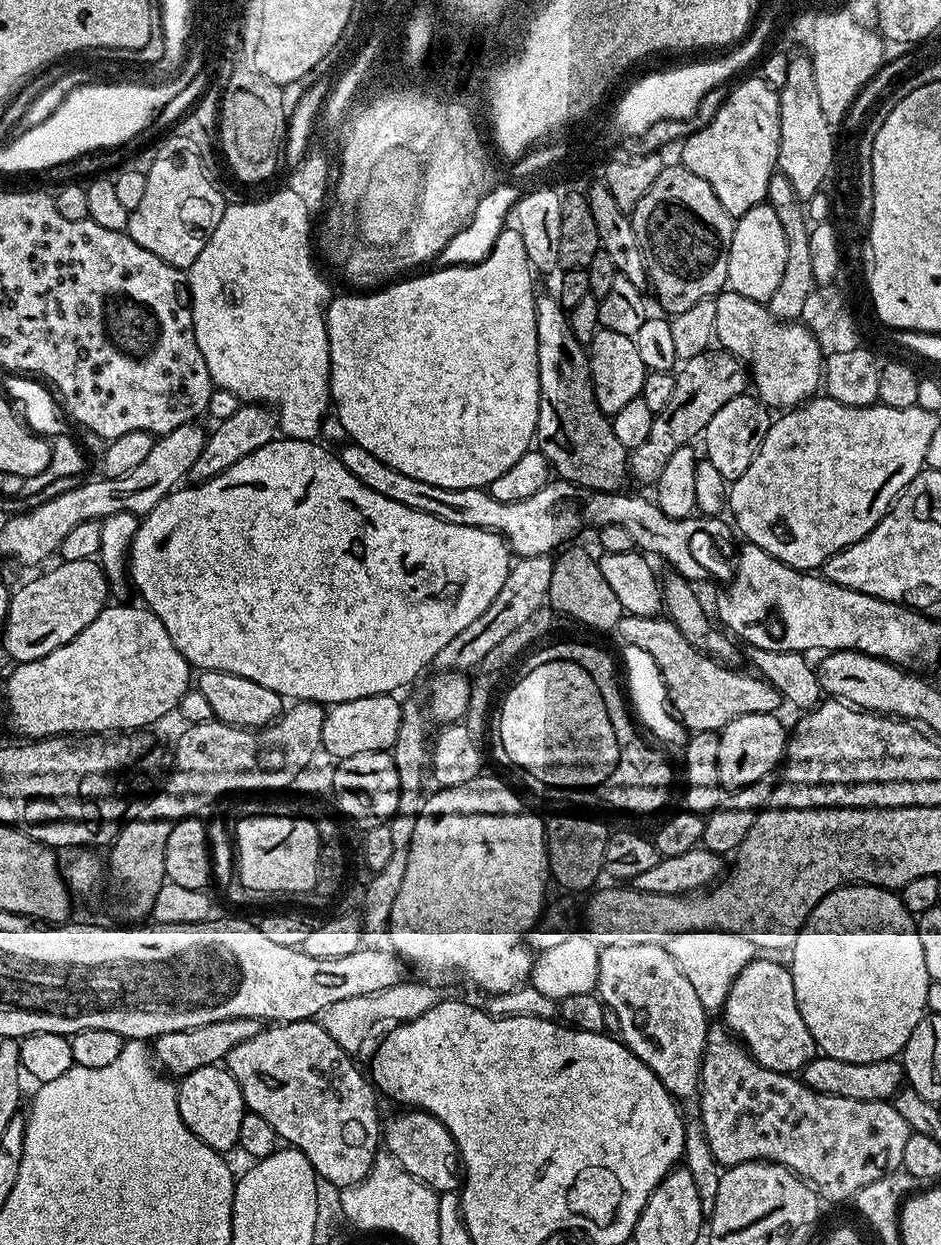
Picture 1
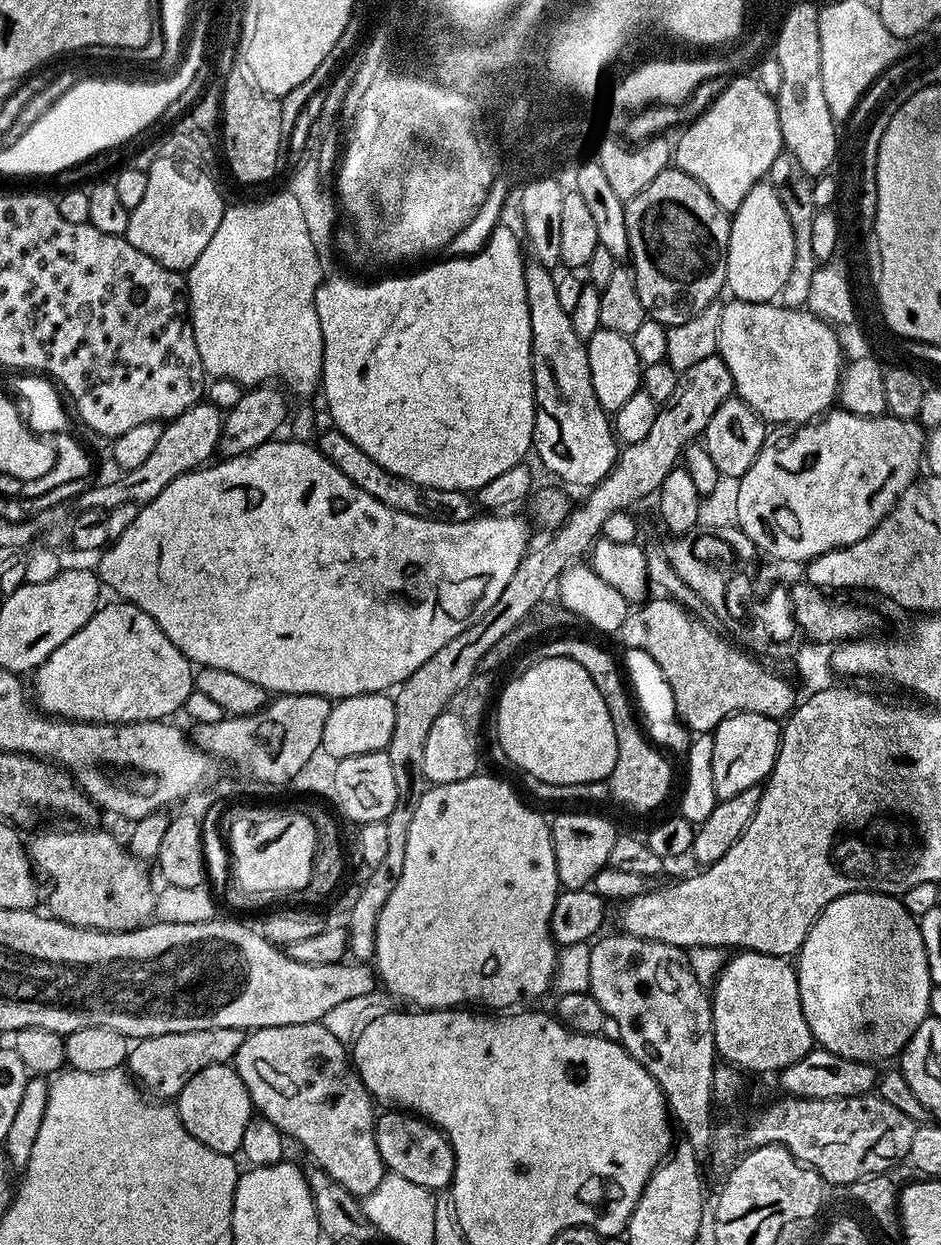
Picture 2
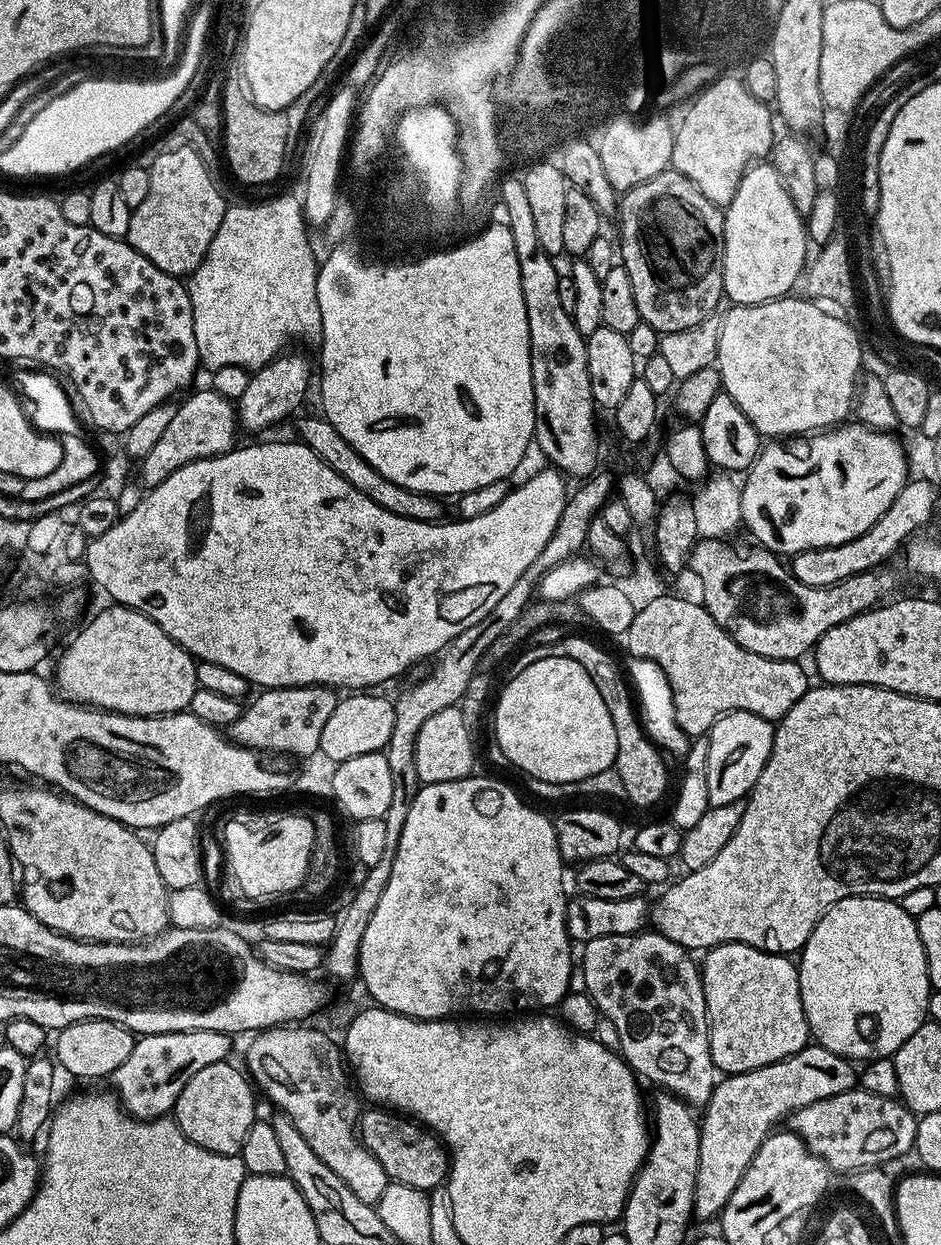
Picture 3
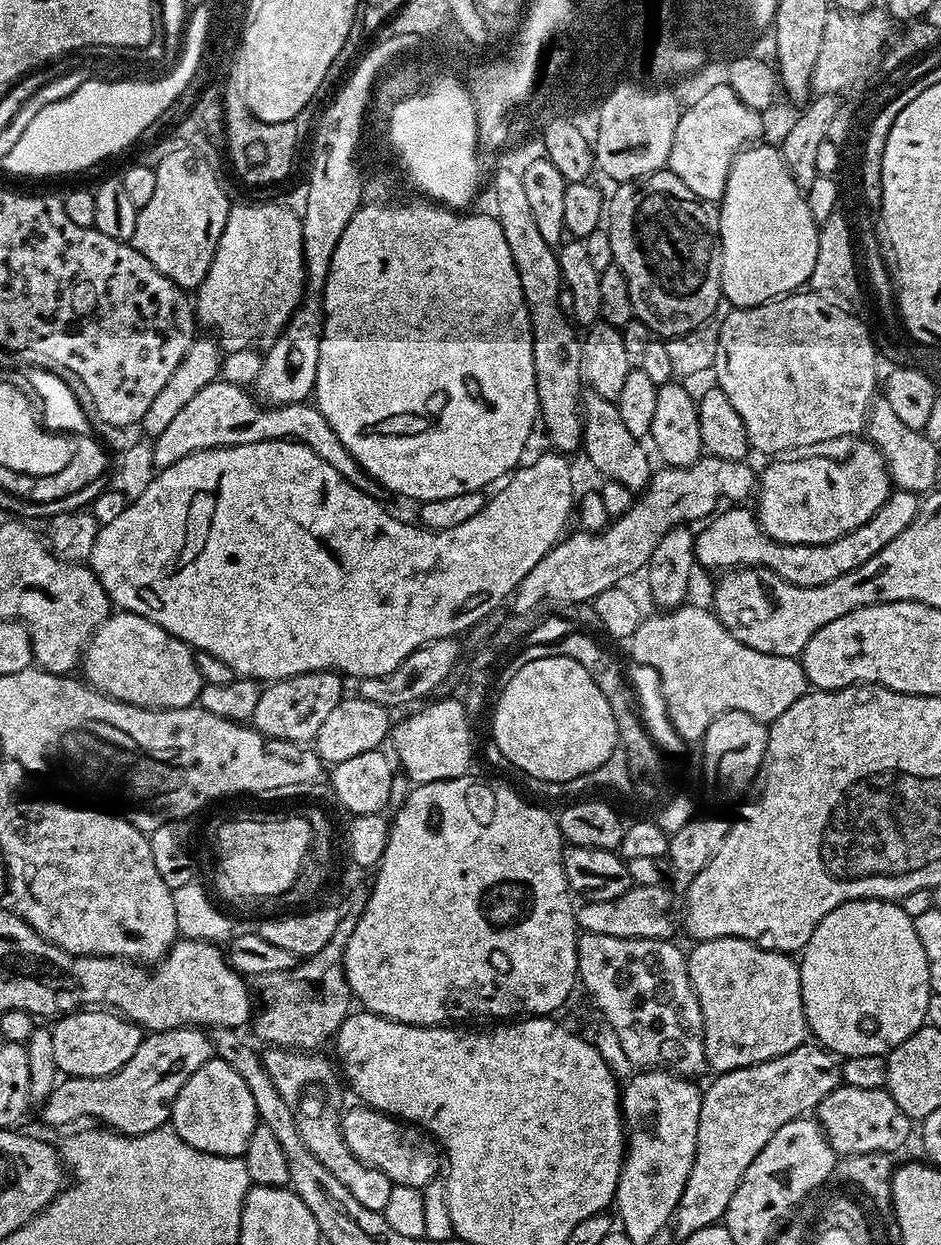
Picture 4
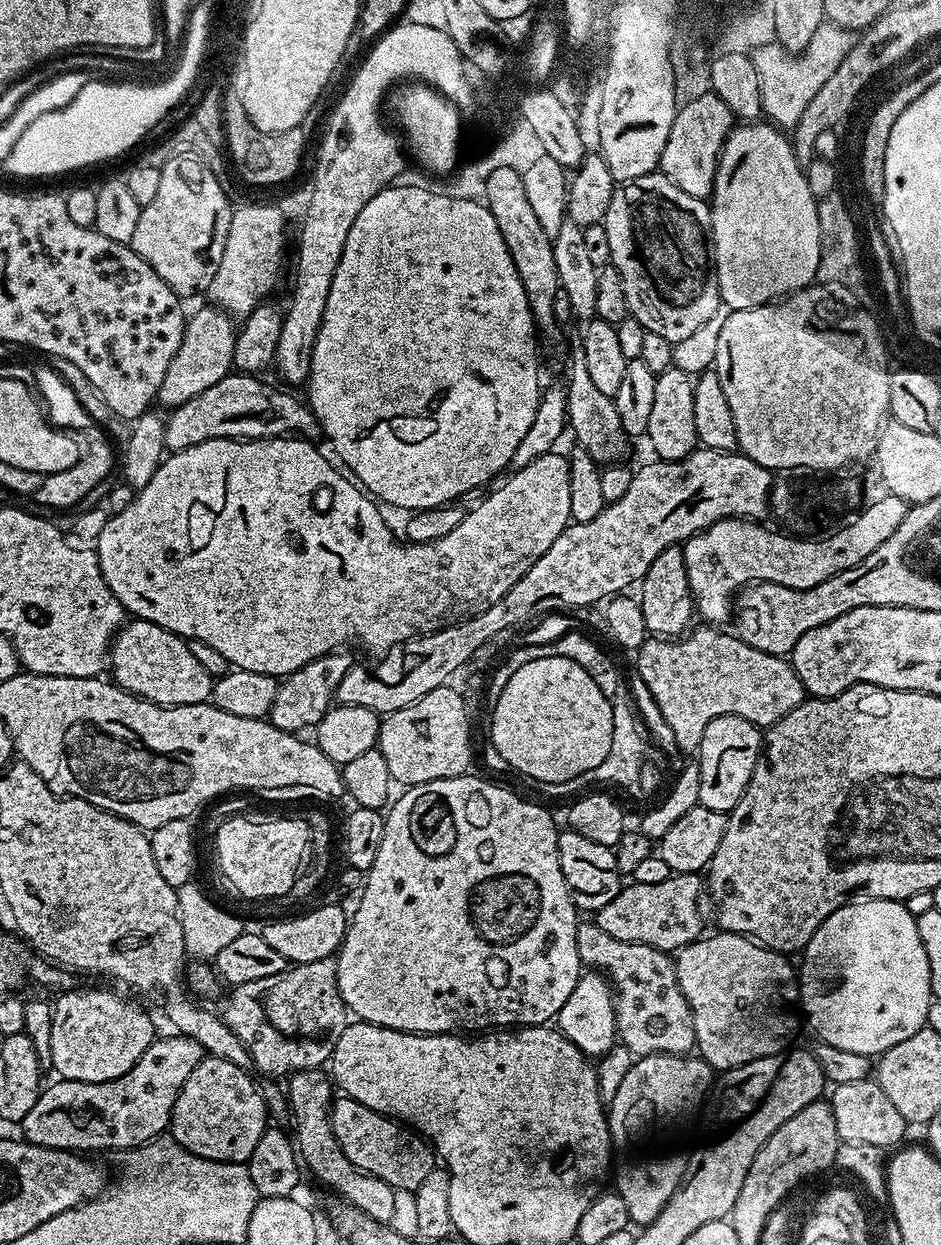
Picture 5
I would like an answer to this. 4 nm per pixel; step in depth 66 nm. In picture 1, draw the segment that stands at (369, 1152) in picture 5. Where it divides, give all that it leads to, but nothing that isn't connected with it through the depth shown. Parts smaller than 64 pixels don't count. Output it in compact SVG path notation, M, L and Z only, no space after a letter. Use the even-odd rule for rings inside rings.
M408 1110L390 1119L382 1128L382 1140L389 1155L437 1193L457 1191L462 1184L460 1152L453 1136L440 1120L423 1110Z

